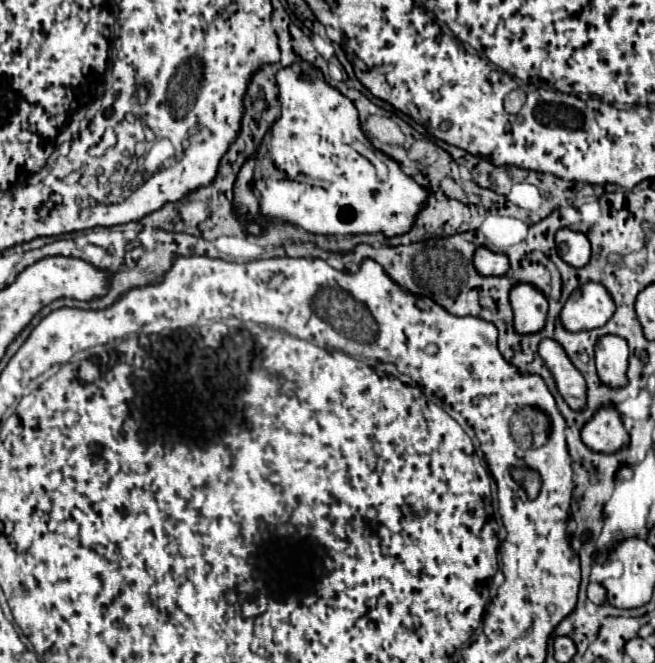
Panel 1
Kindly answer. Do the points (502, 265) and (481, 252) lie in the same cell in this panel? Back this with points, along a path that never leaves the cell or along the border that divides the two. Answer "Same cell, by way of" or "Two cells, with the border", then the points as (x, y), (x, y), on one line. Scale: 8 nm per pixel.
Same cell, by way of (493, 258)

